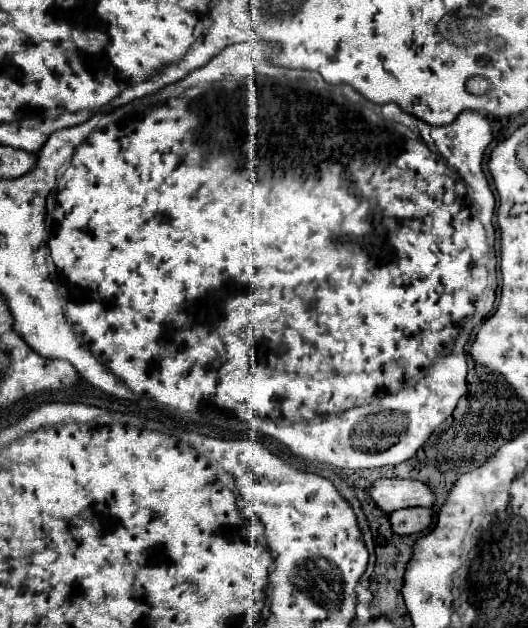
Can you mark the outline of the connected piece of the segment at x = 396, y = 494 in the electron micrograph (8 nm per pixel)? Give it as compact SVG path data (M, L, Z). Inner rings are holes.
M380 479L370 495L388 513L406 507L432 507L436 501L428 485L412 479Z

